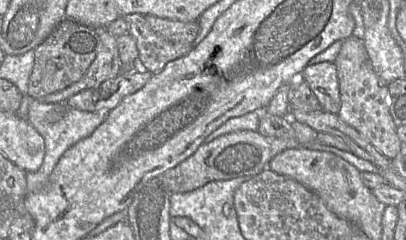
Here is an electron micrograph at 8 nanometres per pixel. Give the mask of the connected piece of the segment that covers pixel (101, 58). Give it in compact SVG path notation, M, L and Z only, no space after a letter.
M98 27L94 29L100 39L100 49L96 58L91 63L84 76L76 83L70 85L69 87L61 91L57 91L36 99L41 101L42 103L65 104L67 99L74 96L75 94L86 89L97 87L102 82L116 78L122 72L122 63L119 58L119 53L117 49L117 38L110 34L105 29L105 27Z

